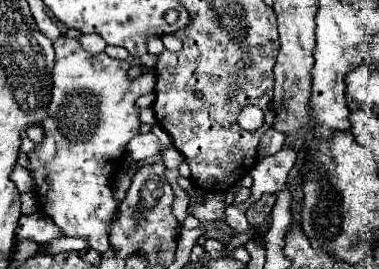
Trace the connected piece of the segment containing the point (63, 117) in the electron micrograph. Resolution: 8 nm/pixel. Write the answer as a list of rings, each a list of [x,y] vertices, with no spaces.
[[[61,35],[55,43],[55,69],[53,69],[53,99],[49,103],[49,119],[43,121],[45,139],[35,145],[35,151],[29,153],[29,169],[31,177],[37,185],[37,197],[41,211],[49,215],[55,225],[67,237],[89,237],[90,248],[100,253],[110,248],[107,237],[107,223],[117,209],[117,201],[111,191],[111,175],[119,171],[113,167],[115,161],[121,159],[125,145],[131,137],[139,133],[139,109],[135,107],[135,99],[139,95],[151,93],[155,89],[155,77],[137,77],[131,81],[127,77],[129,61],[113,59],[107,53],[91,55],[87,53],[77,39]]]

